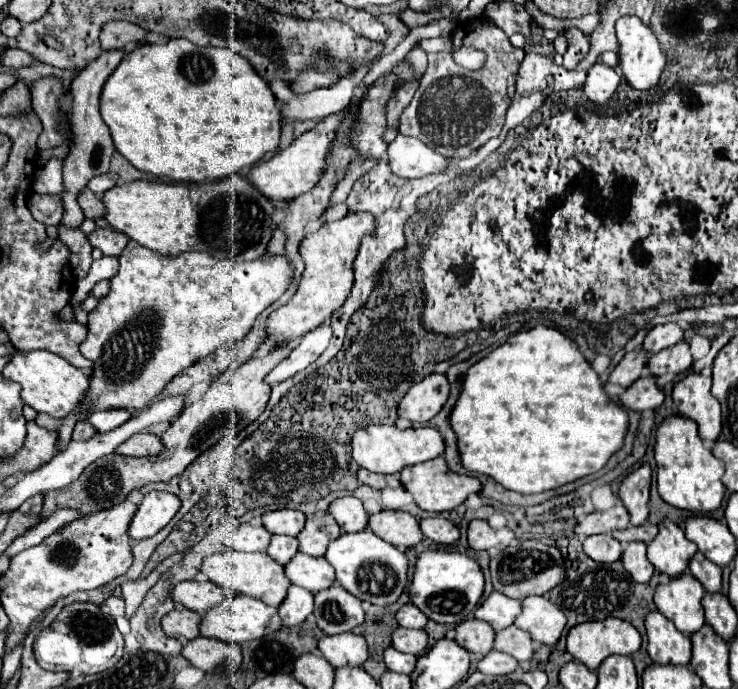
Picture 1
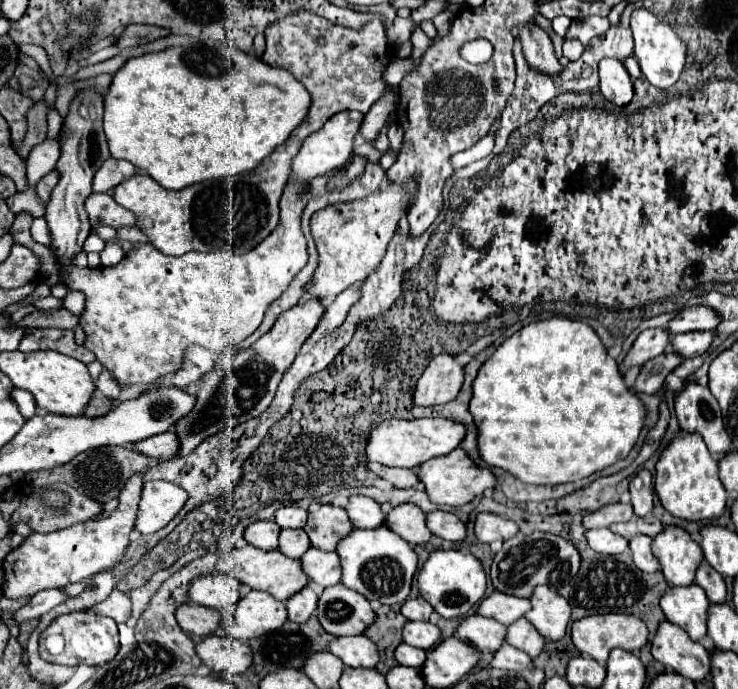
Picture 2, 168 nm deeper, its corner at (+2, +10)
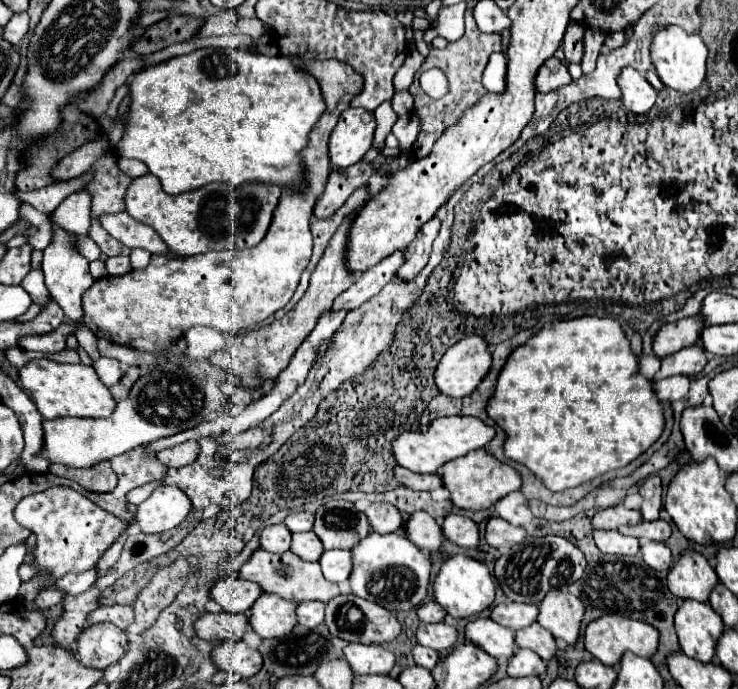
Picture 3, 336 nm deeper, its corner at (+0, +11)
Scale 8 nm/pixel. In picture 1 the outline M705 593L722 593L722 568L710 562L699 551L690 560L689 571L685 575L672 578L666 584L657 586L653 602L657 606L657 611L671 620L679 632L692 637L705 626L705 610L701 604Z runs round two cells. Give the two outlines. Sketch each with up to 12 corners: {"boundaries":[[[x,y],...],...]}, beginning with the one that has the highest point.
{"boundaries":[[[697,552],[689,573],[705,593],[722,593],[722,568]],[[687,571],[653,602],[679,632],[705,626],[704,587]]]}

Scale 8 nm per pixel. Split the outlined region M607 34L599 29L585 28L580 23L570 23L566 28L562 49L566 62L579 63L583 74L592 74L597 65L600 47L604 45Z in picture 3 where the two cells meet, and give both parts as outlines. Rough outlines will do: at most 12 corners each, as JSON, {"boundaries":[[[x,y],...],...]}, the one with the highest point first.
{"boundaries":[[[570,23],[562,49],[566,62],[579,63],[583,57],[585,26]],[[585,28],[583,74],[592,74],[597,65],[600,47],[607,34]]]}

